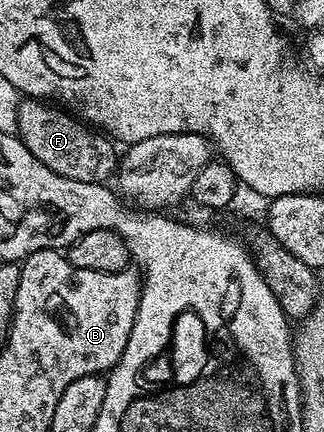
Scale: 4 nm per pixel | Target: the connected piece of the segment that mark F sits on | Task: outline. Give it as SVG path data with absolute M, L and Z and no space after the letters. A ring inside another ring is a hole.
M26 99L19 104L16 136L26 150L40 159L44 167L54 169L56 175L83 181L86 186L109 182L116 169L111 138L95 131L85 120L69 117L64 110L46 104L50 103L42 99Z

